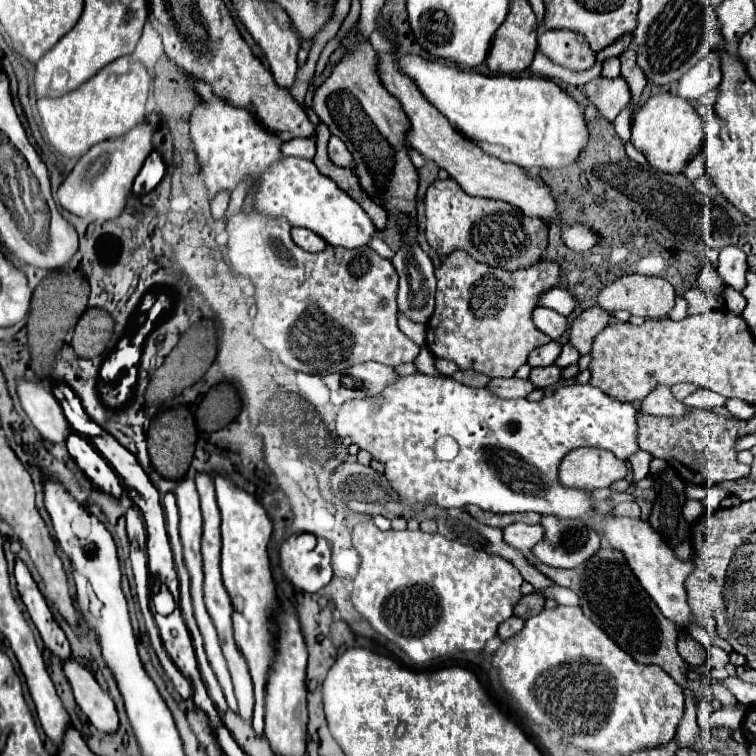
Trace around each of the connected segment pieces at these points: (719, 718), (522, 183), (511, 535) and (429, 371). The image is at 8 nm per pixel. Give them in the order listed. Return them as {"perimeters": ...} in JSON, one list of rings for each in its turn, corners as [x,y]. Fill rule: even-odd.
{"perimeters":[[[[729,705],[729,707],[721,707],[721,709],[717,709],[717,711],[713,713],[713,723],[715,723],[717,727],[725,727],[725,729],[735,731],[735,729],[741,727],[743,717],[745,717],[745,707],[743,707],[743,705],[741,705],[741,707]]],[[[391,51],[379,53],[379,73],[385,89],[399,99],[403,111],[411,121],[411,131],[407,135],[407,141],[411,143],[411,147],[419,151],[423,157],[435,161],[441,169],[445,169],[467,195],[499,199],[515,205],[527,217],[539,217],[543,221],[559,223],[557,201],[551,193],[551,187],[545,185],[539,177],[529,175],[527,169],[515,163],[503,163],[497,157],[483,153],[473,141],[467,141],[467,137],[463,137],[457,129],[453,129],[451,123],[441,113],[437,113],[433,105],[429,105],[429,101],[421,95],[417,85],[407,75],[399,73],[399,69],[395,69],[395,57]]],[[[511,523],[503,529],[503,537],[511,547],[515,547],[523,553],[529,553],[543,539],[543,527],[541,527],[541,523],[535,523],[535,525]]],[[[421,347],[421,353],[415,359],[417,371],[421,371],[423,375],[440,376],[441,374],[435,369],[435,357],[431,355],[431,351],[427,347]]]]}

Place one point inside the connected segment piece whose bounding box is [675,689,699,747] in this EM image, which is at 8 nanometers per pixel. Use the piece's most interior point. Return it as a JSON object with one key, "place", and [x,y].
{"place":[688,728]}

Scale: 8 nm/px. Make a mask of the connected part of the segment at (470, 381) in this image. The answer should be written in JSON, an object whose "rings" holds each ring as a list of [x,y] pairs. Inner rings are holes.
{"rings":[[[457,371],[453,375],[453,379],[461,381],[463,385],[471,385],[471,387],[485,387],[491,381],[489,375],[483,375],[483,373],[477,373],[477,371]]]}

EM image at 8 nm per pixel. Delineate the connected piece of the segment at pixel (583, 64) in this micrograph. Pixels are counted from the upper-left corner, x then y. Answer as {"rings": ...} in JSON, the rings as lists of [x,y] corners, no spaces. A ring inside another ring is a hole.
{"rings":[[[551,29],[539,37],[539,49],[553,63],[571,71],[585,71],[595,65],[595,53],[581,33],[567,29]]]}

